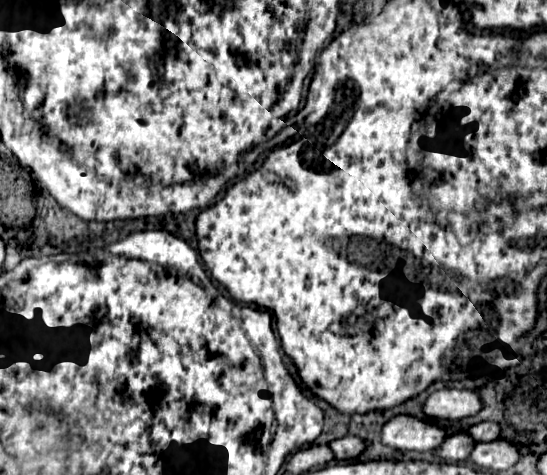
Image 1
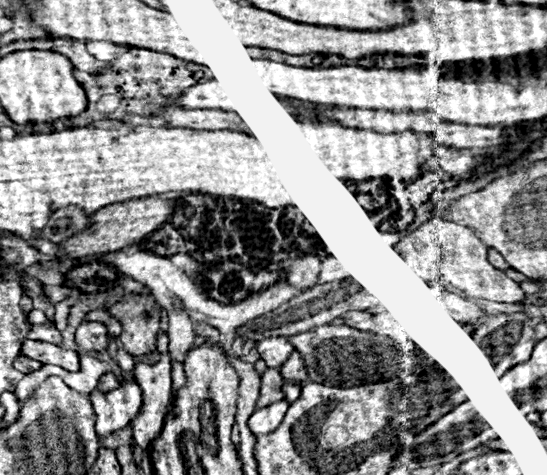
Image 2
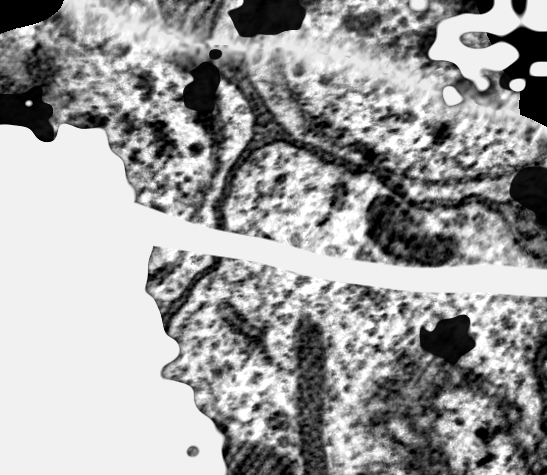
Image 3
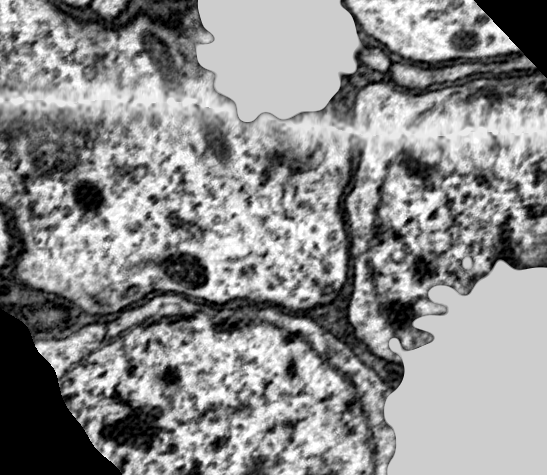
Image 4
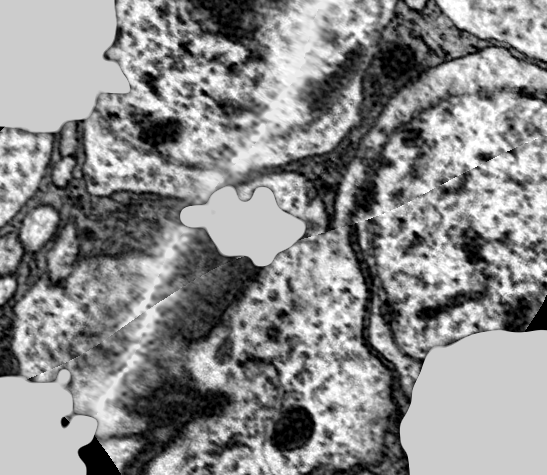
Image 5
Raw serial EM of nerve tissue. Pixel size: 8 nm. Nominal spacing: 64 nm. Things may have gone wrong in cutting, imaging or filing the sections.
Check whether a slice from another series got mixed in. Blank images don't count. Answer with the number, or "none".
2

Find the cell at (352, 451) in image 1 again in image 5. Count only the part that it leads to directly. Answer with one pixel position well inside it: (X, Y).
(62, 170)

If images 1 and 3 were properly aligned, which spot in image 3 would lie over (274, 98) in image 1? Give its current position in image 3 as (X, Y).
(413, 172)

